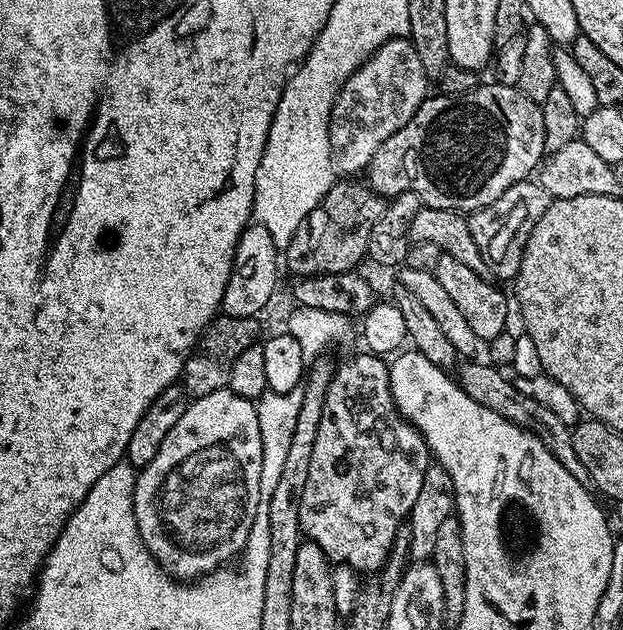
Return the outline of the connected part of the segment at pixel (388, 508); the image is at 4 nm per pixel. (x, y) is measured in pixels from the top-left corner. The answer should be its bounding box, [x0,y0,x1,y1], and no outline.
[300,352,430,575]

